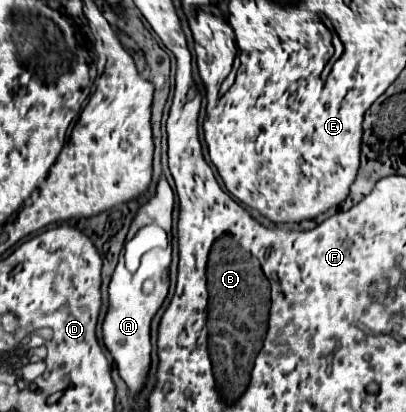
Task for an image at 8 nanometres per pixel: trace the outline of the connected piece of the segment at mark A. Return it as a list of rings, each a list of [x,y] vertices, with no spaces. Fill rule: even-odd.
[[[172,247],[152,250],[142,257],[140,266],[131,274],[125,268],[123,258],[119,258],[119,264],[111,276],[109,282],[109,306],[103,320],[103,342],[111,356],[117,362],[119,376],[125,380],[125,384],[131,390],[131,396],[137,396],[141,386],[145,384],[149,364],[151,364],[151,320],[155,312],[161,308],[167,292],[169,292],[169,268],[172,261]],[[153,280],[153,292],[143,292],[143,282]]]

